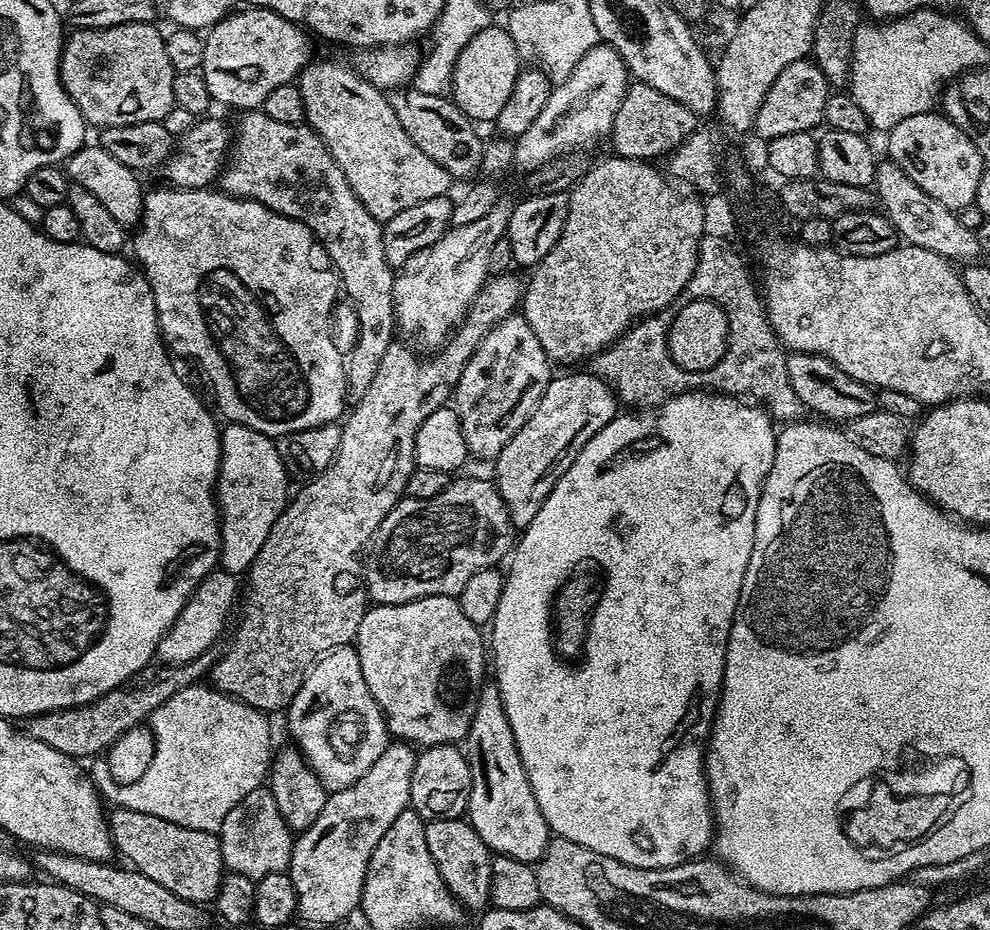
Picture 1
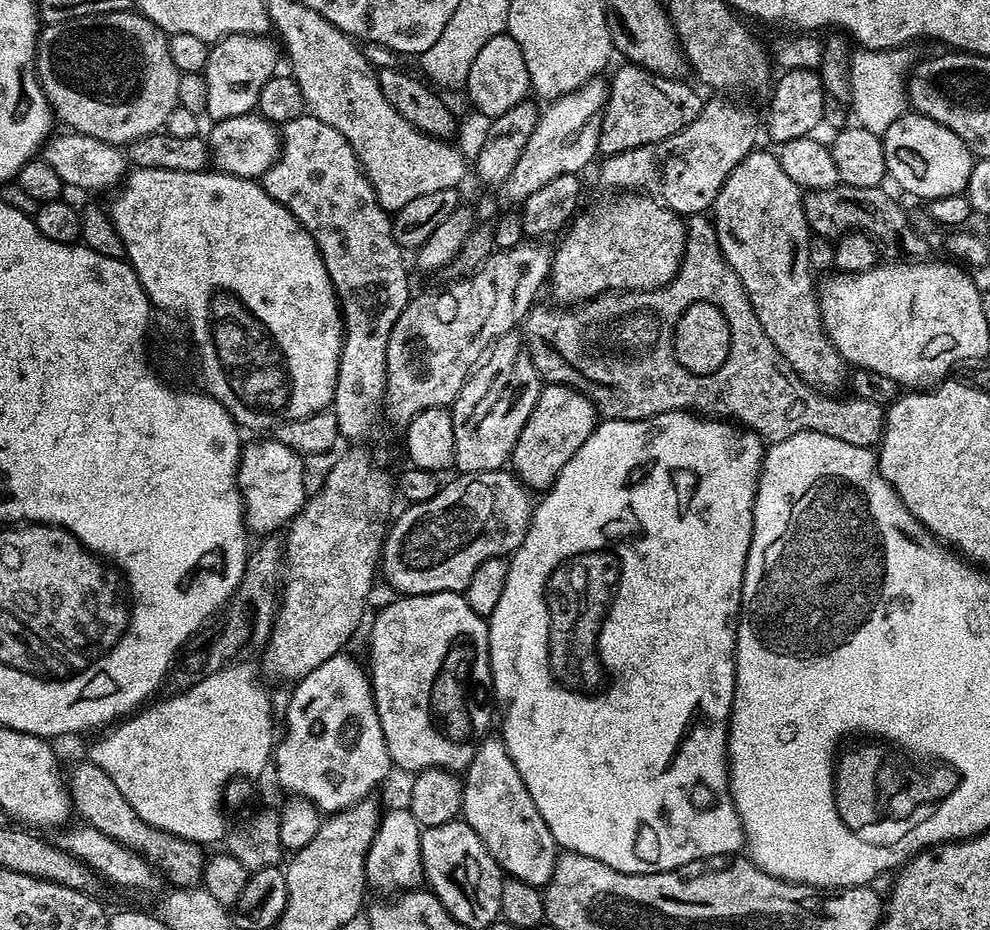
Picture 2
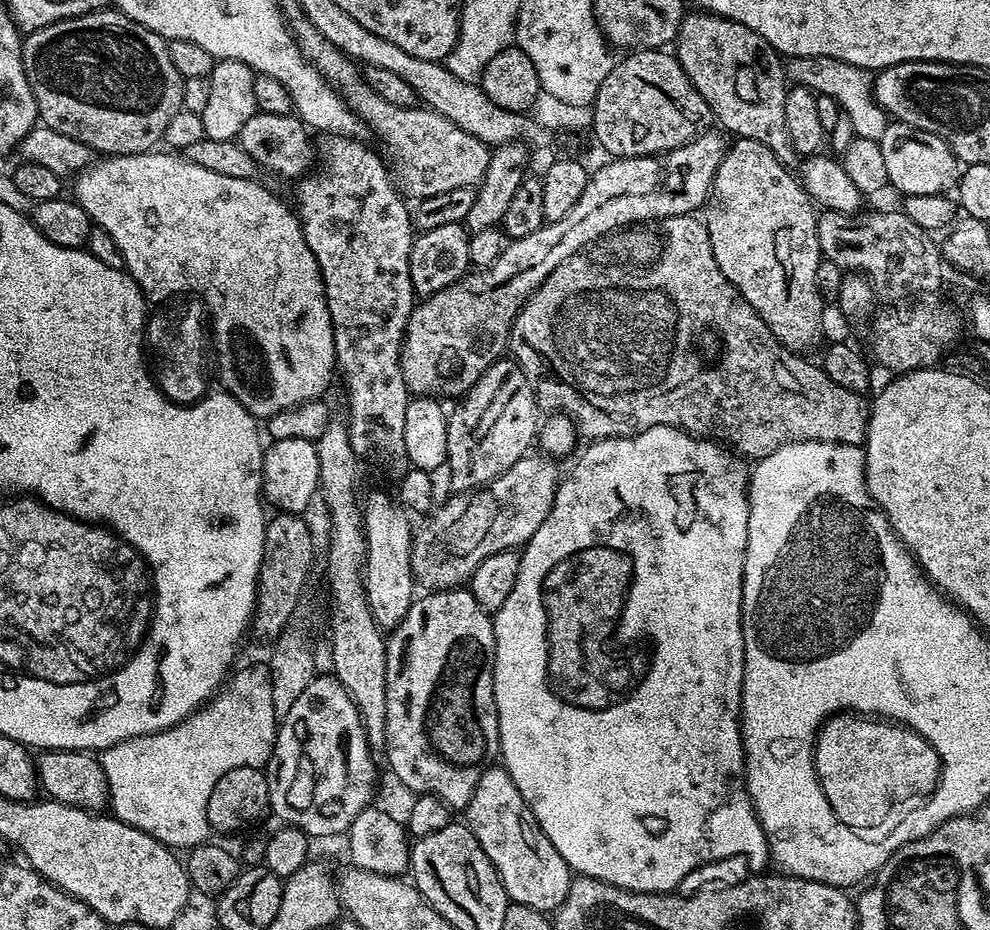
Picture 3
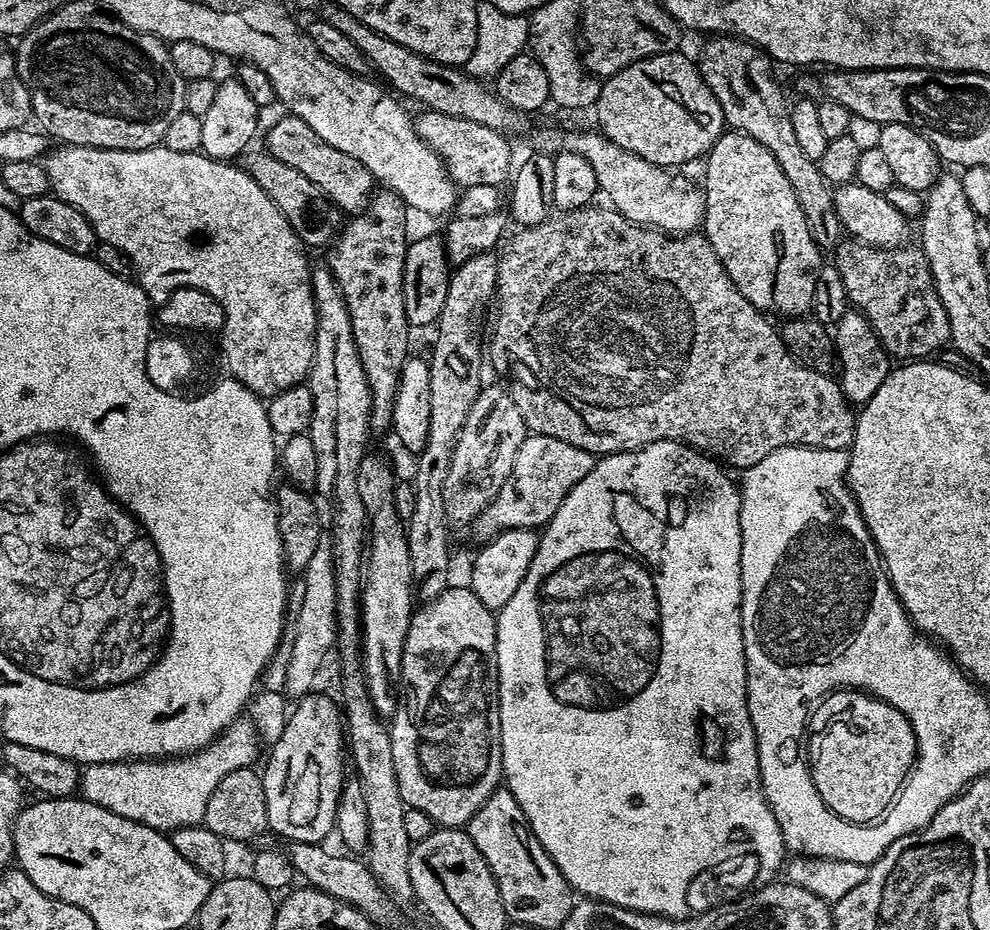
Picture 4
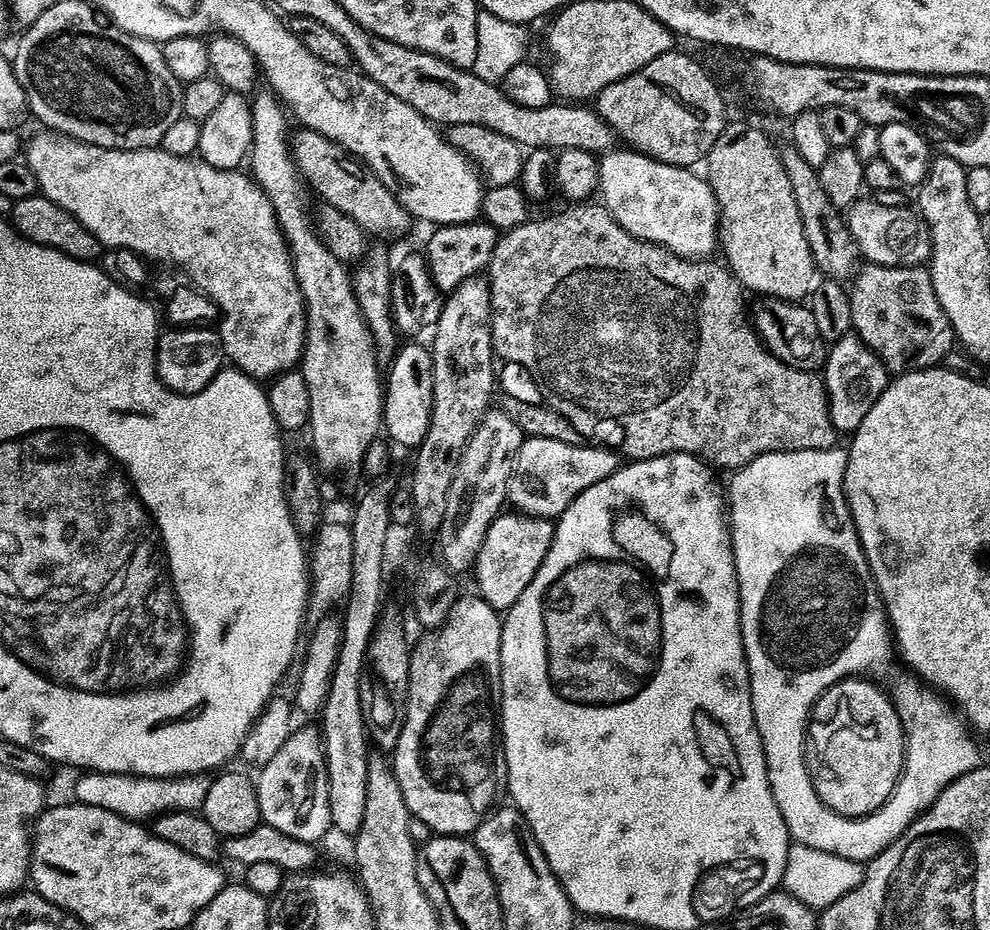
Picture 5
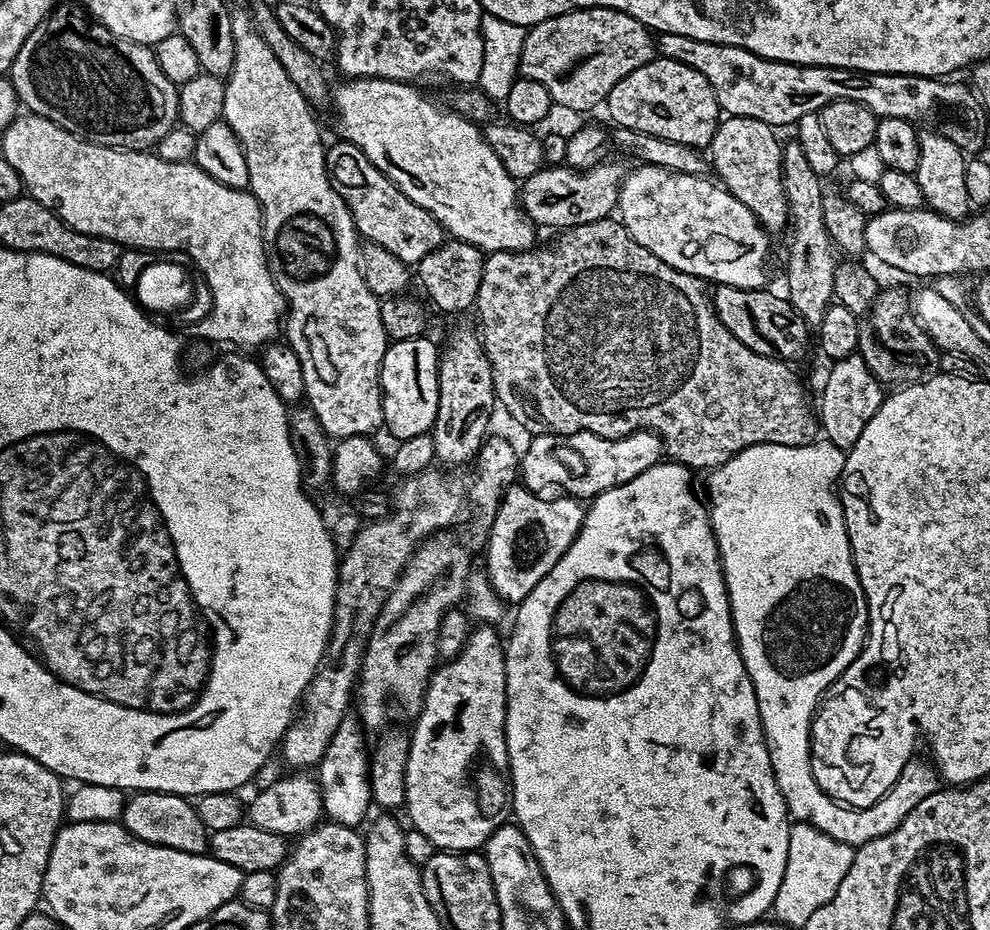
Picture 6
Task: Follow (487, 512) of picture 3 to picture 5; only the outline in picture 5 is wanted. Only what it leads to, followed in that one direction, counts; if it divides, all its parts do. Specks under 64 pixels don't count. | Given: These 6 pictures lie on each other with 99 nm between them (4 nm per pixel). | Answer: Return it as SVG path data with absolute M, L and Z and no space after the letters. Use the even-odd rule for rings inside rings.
M549 434L529 435L516 455L514 471L508 483L508 500L523 515L559 518L563 512L594 482L602 482L618 467L617 453L603 446L567 444L562 438Z

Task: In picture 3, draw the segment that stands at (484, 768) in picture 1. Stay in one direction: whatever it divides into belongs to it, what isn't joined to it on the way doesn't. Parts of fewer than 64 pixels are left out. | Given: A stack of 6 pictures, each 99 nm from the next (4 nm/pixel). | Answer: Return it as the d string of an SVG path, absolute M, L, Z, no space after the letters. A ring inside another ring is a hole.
M488 766L480 773L478 784L466 809L468 829L478 838L486 858L498 870L502 886L513 904L533 907L545 914L555 913L566 894L574 873L568 863L554 850L554 842L546 838L532 809L518 794L518 786L503 766Z

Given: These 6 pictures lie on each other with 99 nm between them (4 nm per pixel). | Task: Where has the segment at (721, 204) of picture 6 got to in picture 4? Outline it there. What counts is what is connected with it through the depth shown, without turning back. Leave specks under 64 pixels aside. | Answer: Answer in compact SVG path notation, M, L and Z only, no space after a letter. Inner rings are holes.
M548 128L540 131L534 138L534 148L539 153L555 155L557 152L582 154L594 166L594 178L598 178L598 189L608 195L607 203L615 211L622 213L631 224L643 224L646 228L658 228L669 234L692 234L704 223L704 194L684 176L672 176L667 168L659 168L656 164L646 162L646 158L638 158L638 154L630 154L630 150L622 150L622 146L614 146L599 130L593 132L555 132Z

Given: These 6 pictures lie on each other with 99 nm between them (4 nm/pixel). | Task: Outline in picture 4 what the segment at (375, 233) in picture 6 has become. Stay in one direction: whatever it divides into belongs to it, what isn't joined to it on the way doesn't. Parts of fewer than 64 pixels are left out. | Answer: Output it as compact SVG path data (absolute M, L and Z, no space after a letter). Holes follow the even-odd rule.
M284 114L281 120L274 121L268 132L266 150L271 156L278 158L278 162L286 162L286 166L294 166L294 170L306 174L306 178L310 178L314 186L322 189L341 213L360 214L367 209L374 192L374 181L366 166L350 158L350 154L342 154L342 150L326 146L326 142L322 142L322 138L318 138L318 134L314 134L314 130L310 130L310 126L302 122L302 118Z

